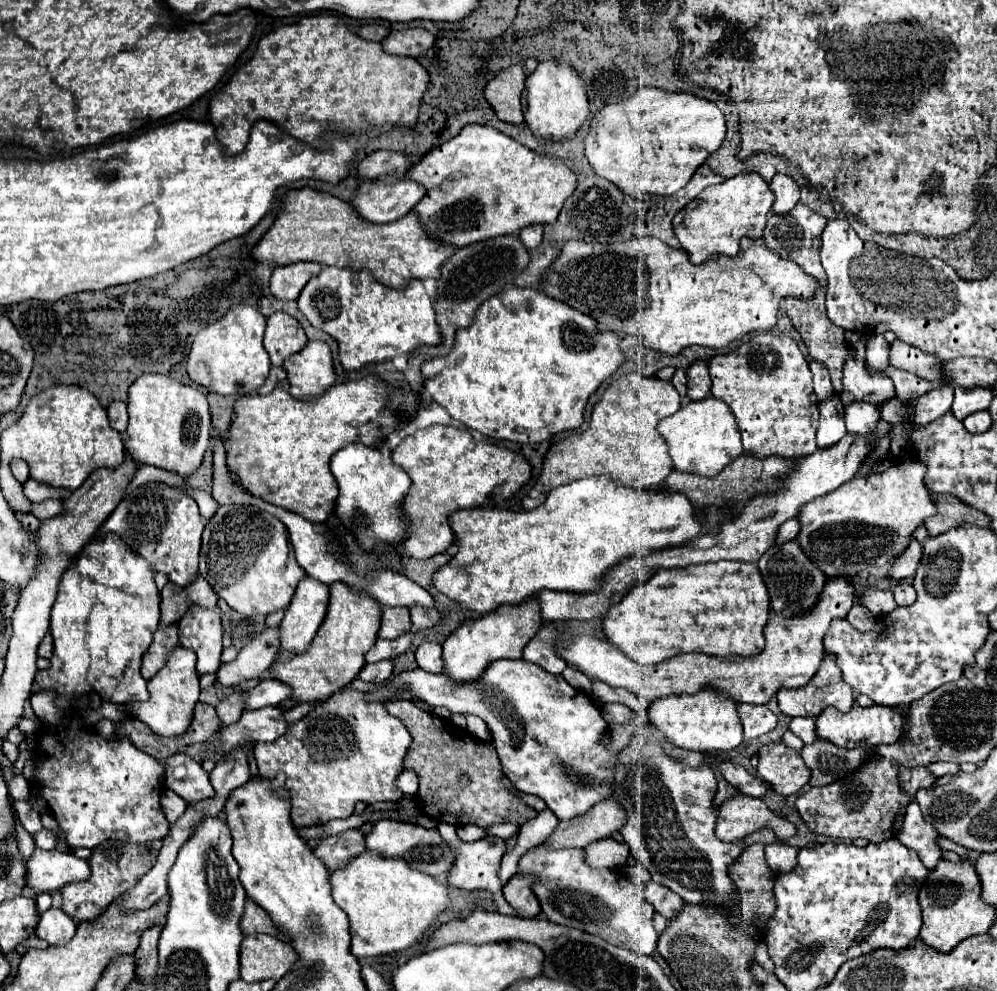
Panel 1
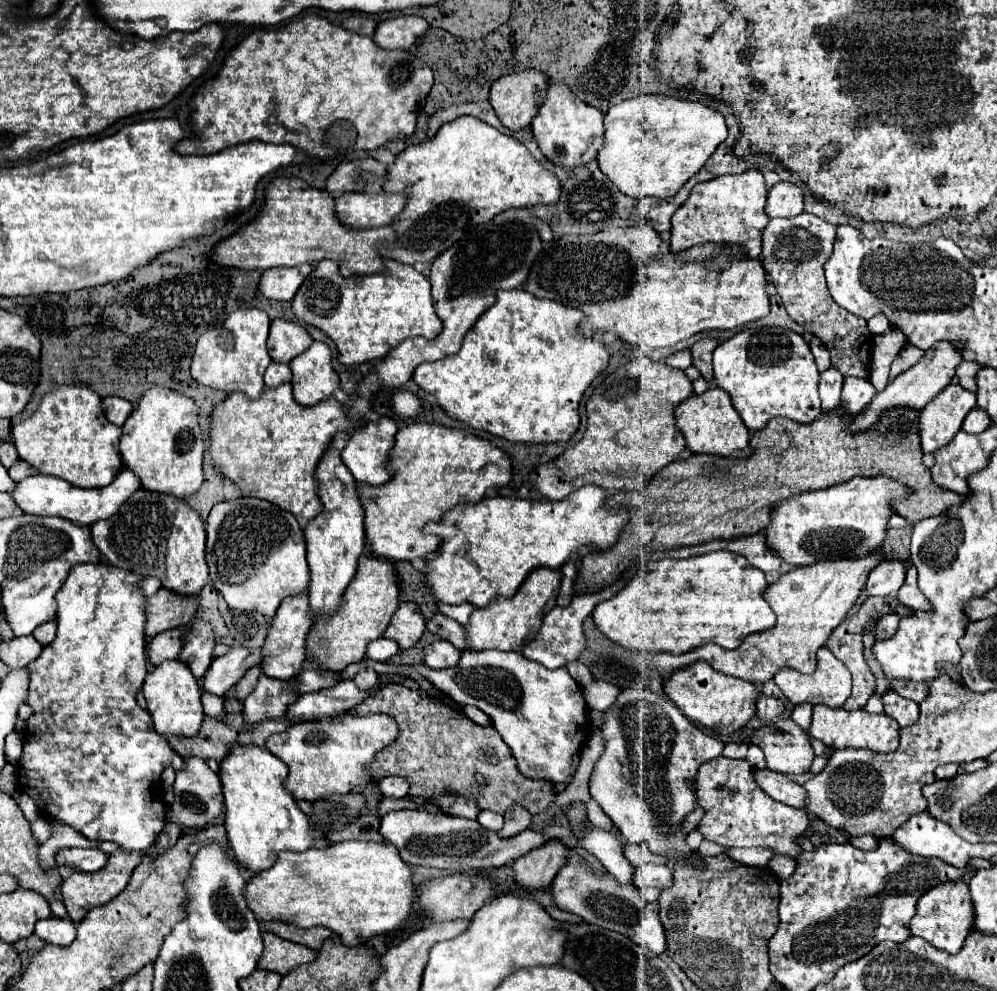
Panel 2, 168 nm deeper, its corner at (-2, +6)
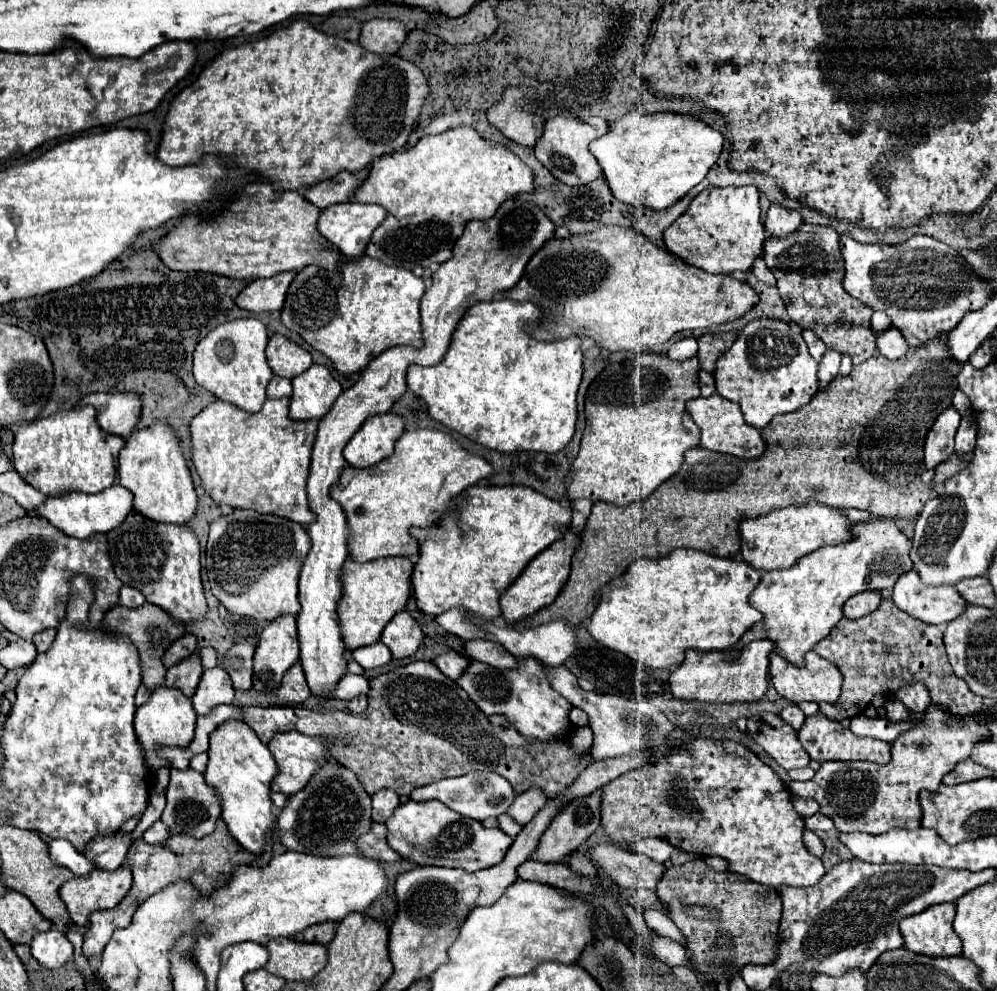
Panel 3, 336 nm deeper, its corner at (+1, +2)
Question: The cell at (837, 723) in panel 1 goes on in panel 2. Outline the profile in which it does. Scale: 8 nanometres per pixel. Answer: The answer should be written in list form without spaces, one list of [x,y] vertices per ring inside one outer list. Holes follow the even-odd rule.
[[[823,704],[813,706],[813,720],[807,734],[815,740],[821,740],[827,748],[867,748],[873,752],[895,752],[899,746],[899,726],[893,718],[885,714],[867,714],[865,710],[843,710],[829,708]]]

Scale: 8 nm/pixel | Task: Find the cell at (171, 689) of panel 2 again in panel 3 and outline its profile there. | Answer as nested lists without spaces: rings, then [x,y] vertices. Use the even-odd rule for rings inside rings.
[[[158,686],[156,690],[152,690],[150,700],[136,710],[136,718],[134,718],[136,736],[140,738],[140,744],[146,752],[148,766],[154,770],[158,770],[158,766],[162,766],[154,754],[156,746],[162,744],[162,746],[186,748],[194,738],[194,728],[196,728],[196,710],[192,706],[192,700],[188,696],[184,696],[180,690],[168,688],[168,686]]]

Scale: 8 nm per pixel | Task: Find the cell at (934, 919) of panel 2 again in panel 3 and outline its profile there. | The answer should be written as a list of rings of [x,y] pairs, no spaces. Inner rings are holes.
[[[936,904],[900,922],[904,948],[928,956],[960,956],[962,942],[952,930],[954,904]]]

